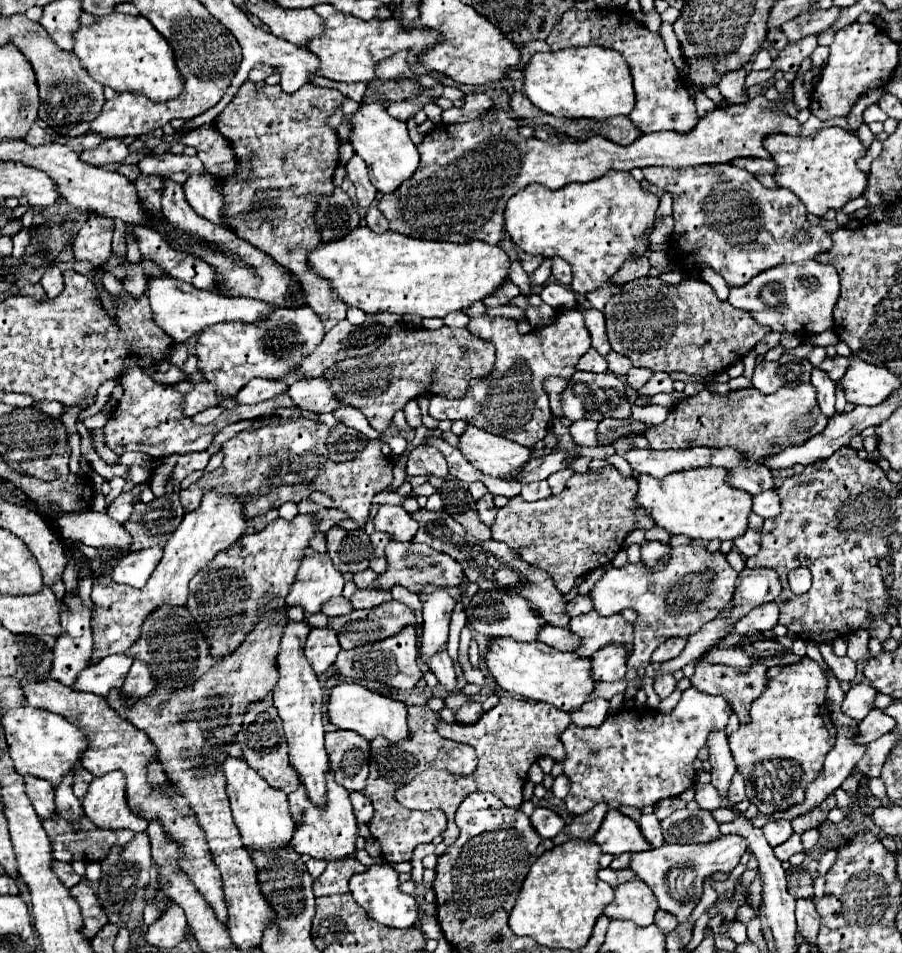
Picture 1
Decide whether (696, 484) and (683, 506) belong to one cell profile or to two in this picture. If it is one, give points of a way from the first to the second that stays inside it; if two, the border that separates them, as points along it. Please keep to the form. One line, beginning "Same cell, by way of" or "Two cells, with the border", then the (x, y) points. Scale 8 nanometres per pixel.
Same cell, by way of (688, 494)

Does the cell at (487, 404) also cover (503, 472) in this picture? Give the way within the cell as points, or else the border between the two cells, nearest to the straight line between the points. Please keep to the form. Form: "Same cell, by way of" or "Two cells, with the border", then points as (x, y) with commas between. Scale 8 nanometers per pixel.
Two cells, with the border (467, 424), (476, 426), (478, 429), (484, 429), (488, 433), (506, 437), (506, 439), (519, 443), (521, 446), (529, 447), (531, 450)

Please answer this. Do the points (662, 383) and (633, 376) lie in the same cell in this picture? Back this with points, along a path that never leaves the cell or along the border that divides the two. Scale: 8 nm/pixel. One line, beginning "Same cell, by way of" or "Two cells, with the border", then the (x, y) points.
Two cells, with the border (639, 392), (639, 390), (643, 388), (644, 383), (647, 383), (652, 378), (653, 372)

